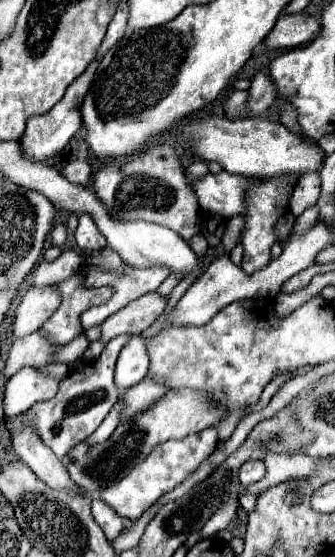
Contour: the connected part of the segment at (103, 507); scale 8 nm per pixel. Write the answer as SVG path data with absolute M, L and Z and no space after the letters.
M102 499L92 501L92 515L94 515L96 523L102 527L102 531L106 533L108 541L114 541L124 531L126 521L110 505L106 505Z

